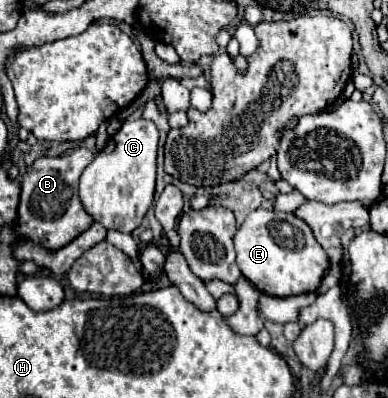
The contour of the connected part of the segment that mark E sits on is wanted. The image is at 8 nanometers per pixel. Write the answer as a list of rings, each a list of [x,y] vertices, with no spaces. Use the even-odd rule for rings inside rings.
[[[266,209],[252,211],[234,235],[234,249],[242,275],[254,283],[260,293],[274,297],[314,293],[330,267],[328,255],[314,239],[312,229],[292,213]]]

